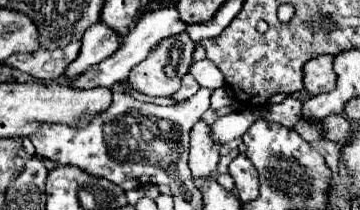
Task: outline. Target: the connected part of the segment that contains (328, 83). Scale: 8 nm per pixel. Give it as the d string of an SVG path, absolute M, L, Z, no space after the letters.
M325 54L307 62L303 70L303 82L305 82L307 92L317 96L317 94L327 94L335 88L337 76L333 70L333 60L335 60L333 56Z

